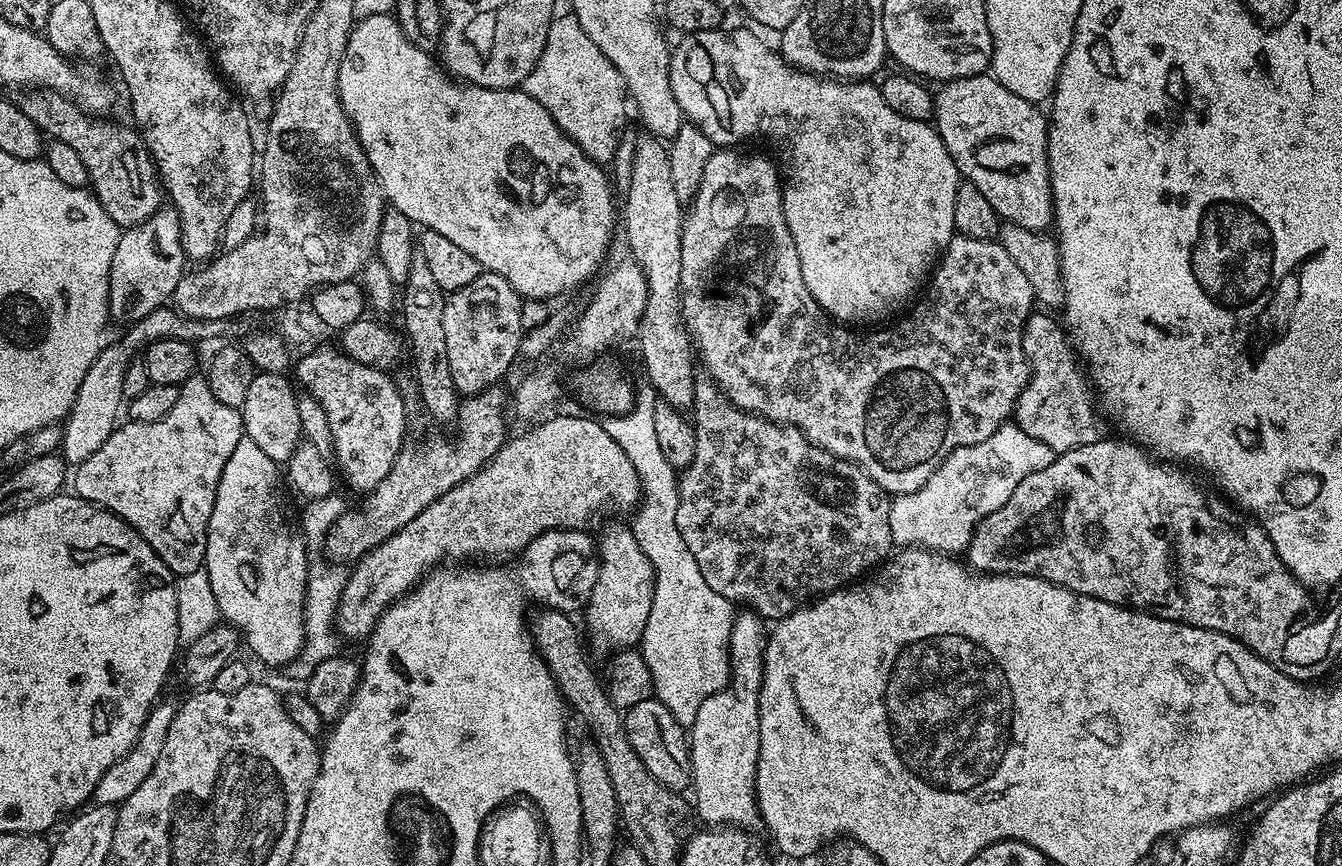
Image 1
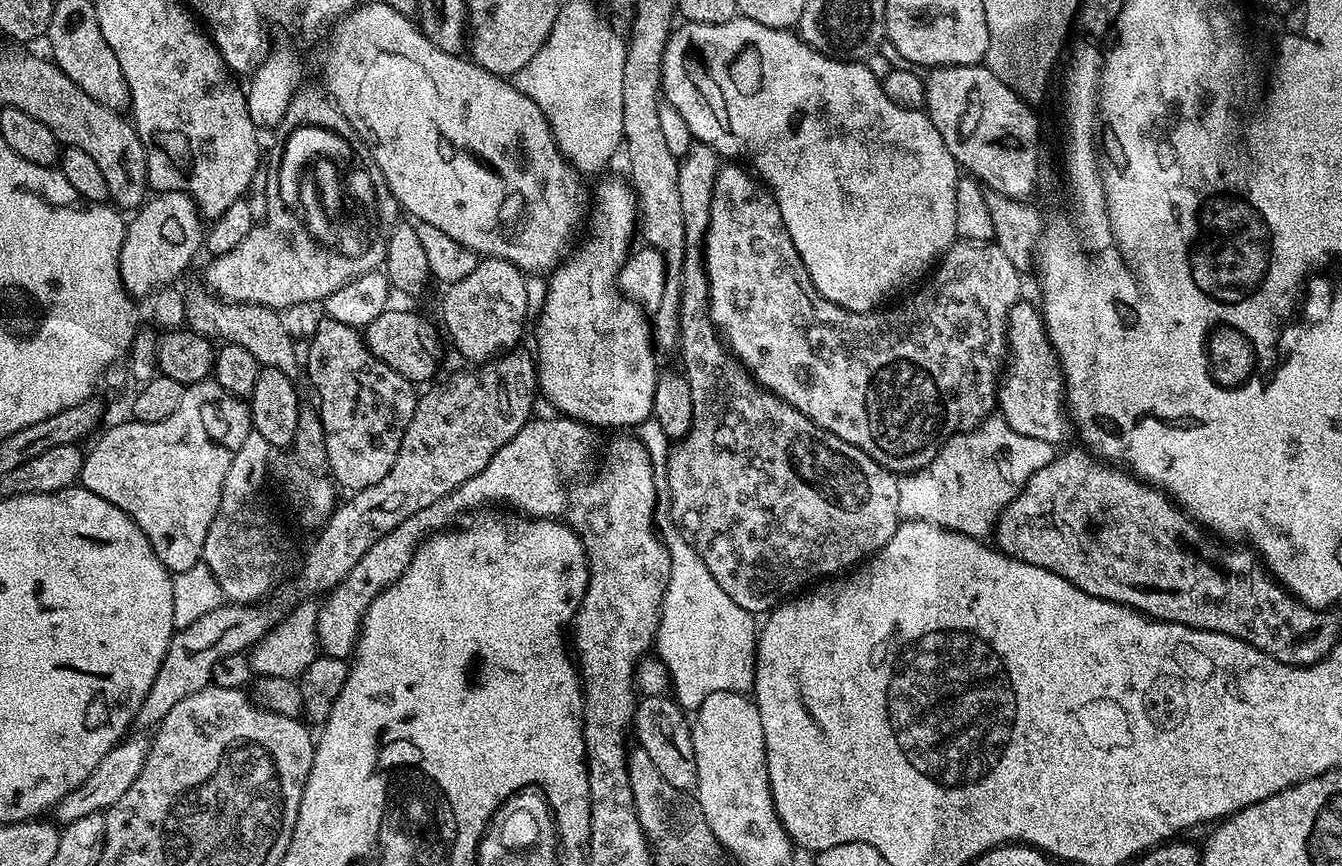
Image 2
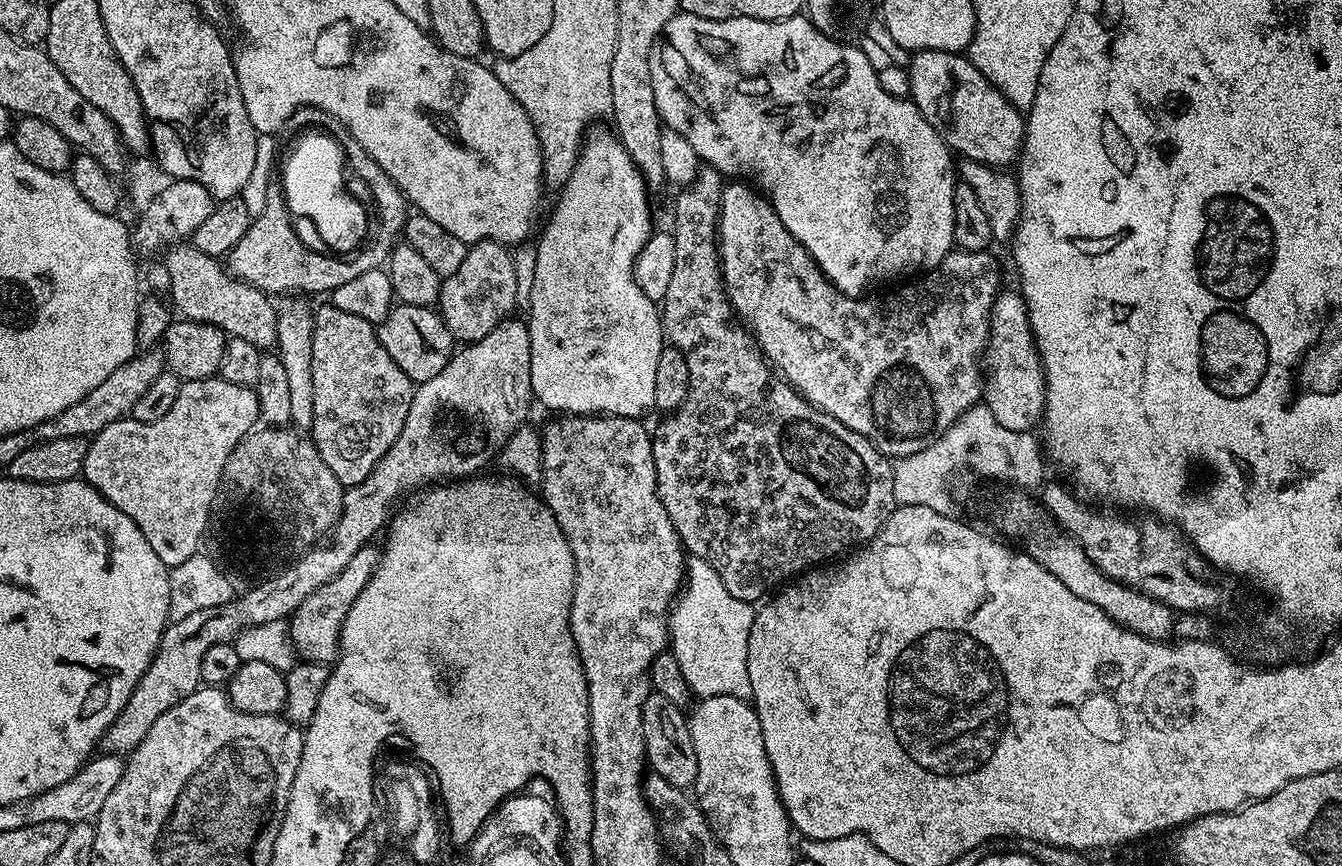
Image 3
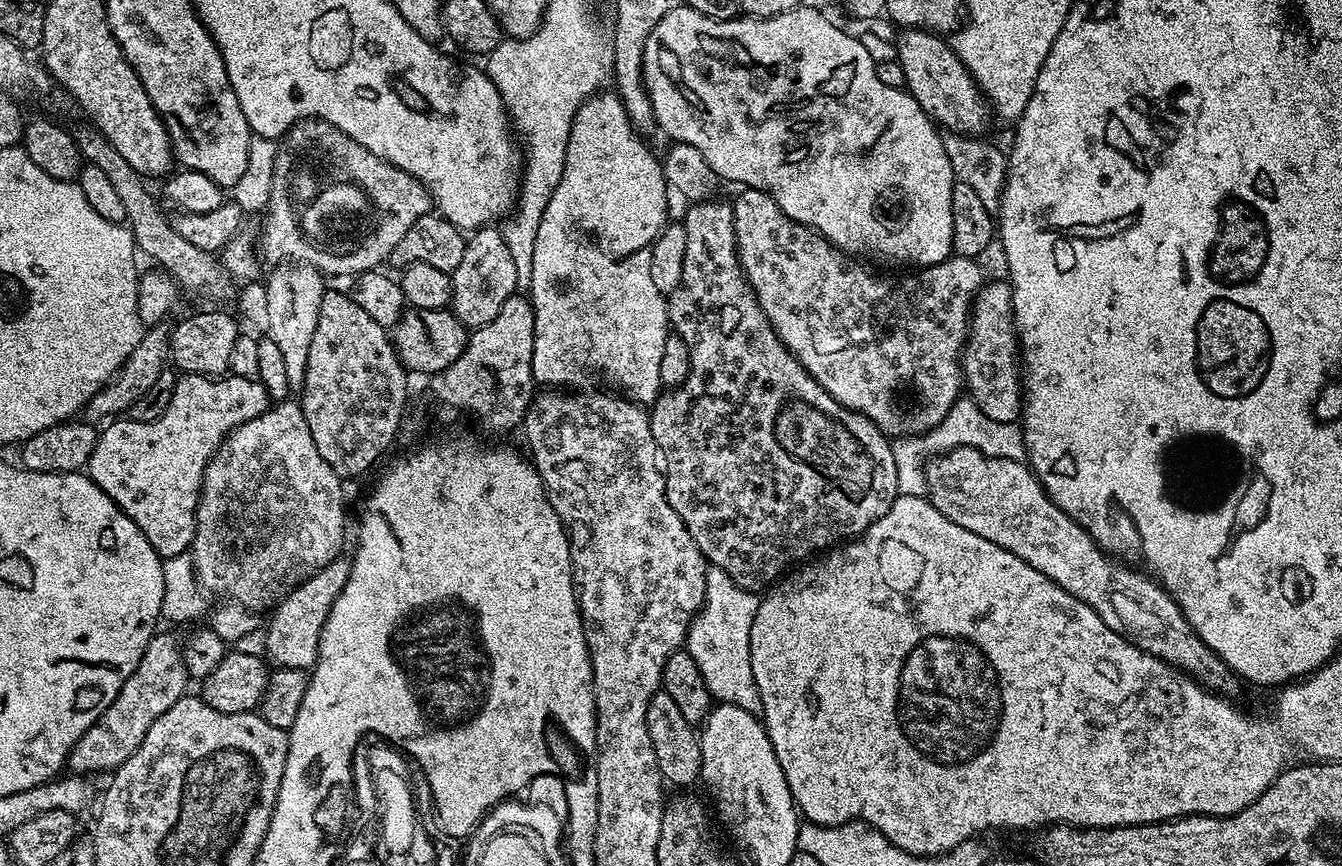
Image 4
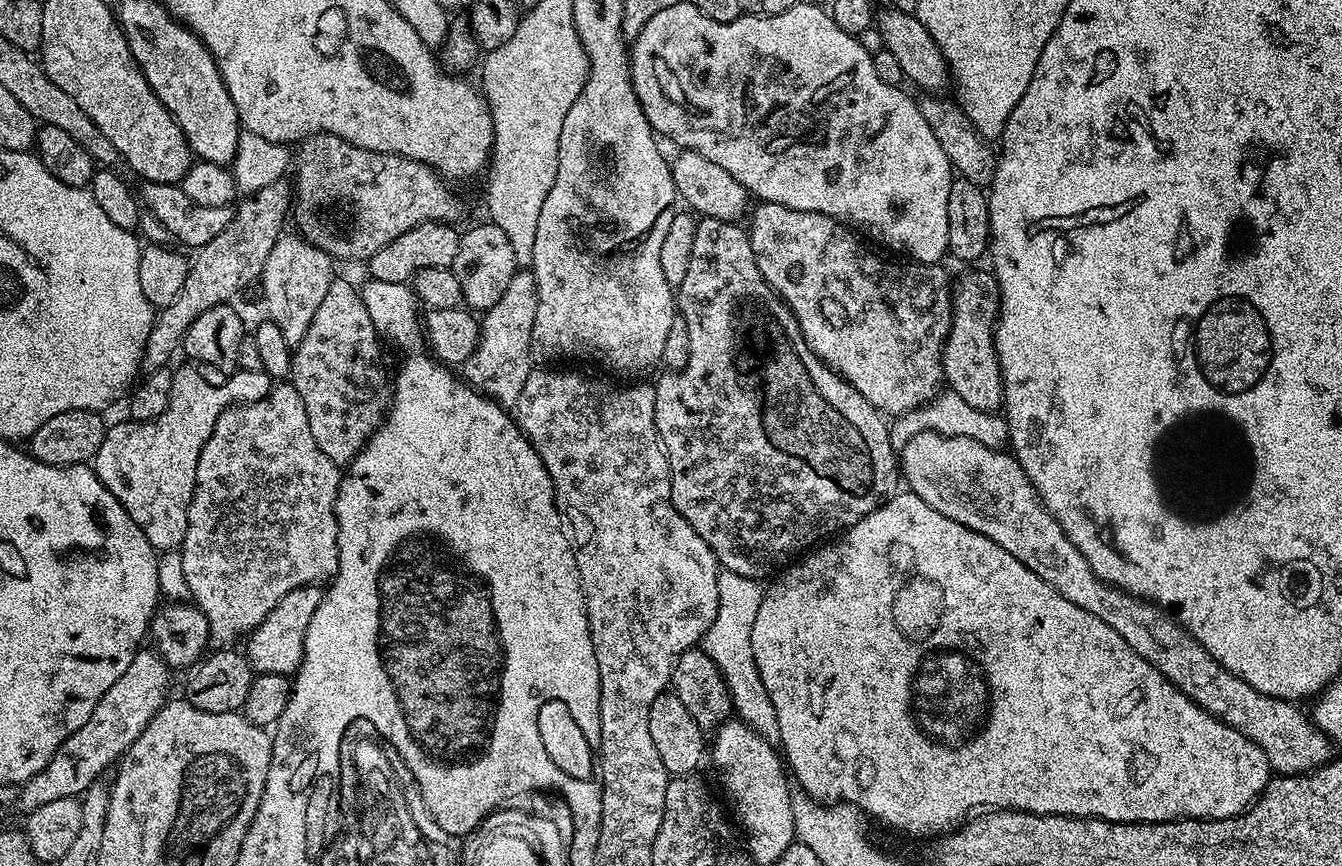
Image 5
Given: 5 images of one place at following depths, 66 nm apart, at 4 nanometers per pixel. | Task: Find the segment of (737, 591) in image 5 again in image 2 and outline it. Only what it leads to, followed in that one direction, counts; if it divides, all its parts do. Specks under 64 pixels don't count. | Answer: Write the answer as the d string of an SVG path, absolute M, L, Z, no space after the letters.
M657 511L654 523L670 558L670 578L660 607L654 652L668 671L671 695L681 708L695 710L710 694L747 693L756 673L757 617L742 610L714 582L714 574L682 538L667 511Z

